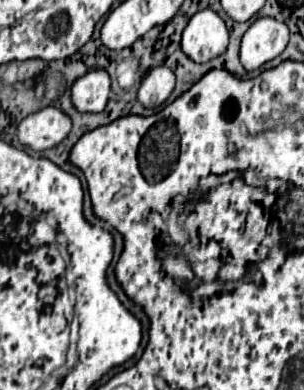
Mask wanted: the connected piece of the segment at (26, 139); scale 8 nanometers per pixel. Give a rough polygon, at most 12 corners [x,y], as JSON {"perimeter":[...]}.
{"perimeter":[[41,109],[17,127],[21,145],[57,147],[71,131],[61,109]]}

